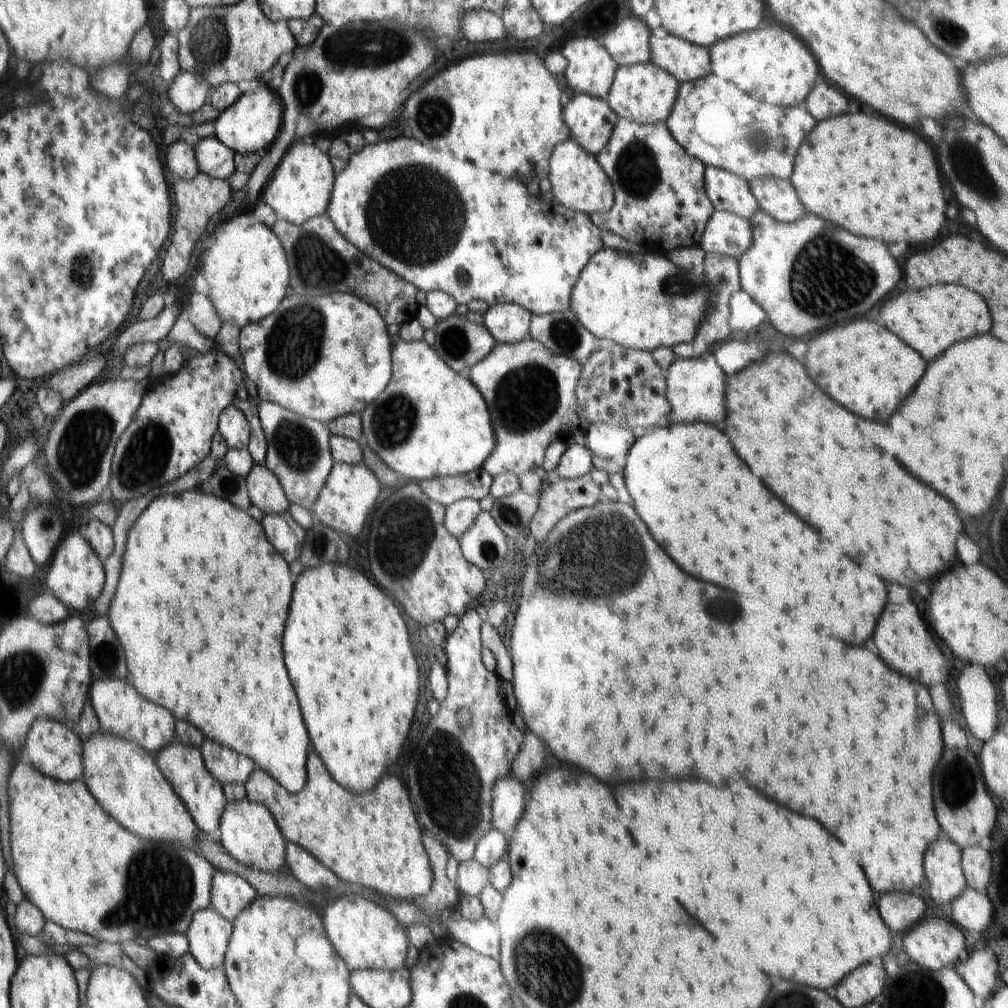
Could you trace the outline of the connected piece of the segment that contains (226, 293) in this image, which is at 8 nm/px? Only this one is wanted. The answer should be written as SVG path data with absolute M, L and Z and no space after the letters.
M253 214L233 217L216 231L211 241L207 243L200 273L208 282L210 290L207 297L214 305L221 322L235 324L240 330L249 324L265 319L278 308L286 296L288 278L290 278L287 256L282 243L273 230Z

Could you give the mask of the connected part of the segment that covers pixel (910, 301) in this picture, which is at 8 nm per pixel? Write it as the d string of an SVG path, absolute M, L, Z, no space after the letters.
M931 284L928 288L909 289L898 296L886 298L886 304L880 310L880 318L882 318L878 320L880 324L909 344L910 348L913 348L926 362L938 358L952 344L988 334L992 328L992 318L982 296L978 296L977 292L968 287L953 284Z

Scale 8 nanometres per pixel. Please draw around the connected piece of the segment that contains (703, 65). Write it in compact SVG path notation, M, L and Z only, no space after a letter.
M652 22L650 31L651 62L663 71L669 72L680 84L706 78L711 73L709 48L700 47L671 35L664 30L664 27L660 26L659 22Z

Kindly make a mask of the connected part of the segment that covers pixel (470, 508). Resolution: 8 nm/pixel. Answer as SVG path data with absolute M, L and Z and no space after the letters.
M462 498L447 507L444 525L452 536L460 539L474 525L480 512L478 500Z

